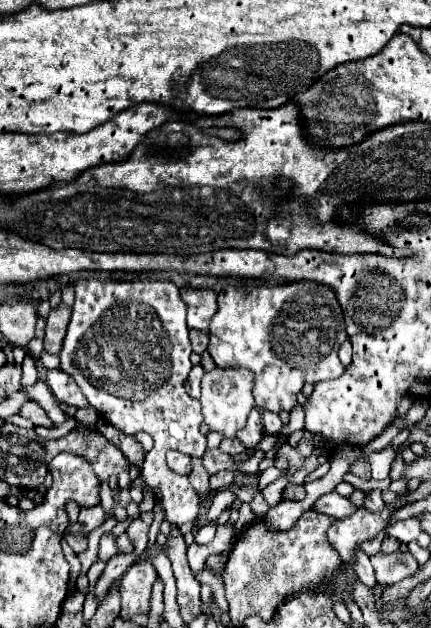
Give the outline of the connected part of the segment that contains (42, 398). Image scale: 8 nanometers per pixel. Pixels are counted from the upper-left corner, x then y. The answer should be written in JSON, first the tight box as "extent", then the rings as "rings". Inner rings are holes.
{"extent":[20,377,66,425],"rings":[[[38,377],[38,381],[36,381],[34,385],[30,385],[30,387],[20,387],[20,391],[22,391],[30,401],[38,403],[38,405],[46,411],[46,415],[52,419],[54,425],[60,425],[62,421],[66,421],[66,417],[64,417],[62,411],[60,411],[58,401],[52,397],[48,385],[46,385],[40,377]]]}

